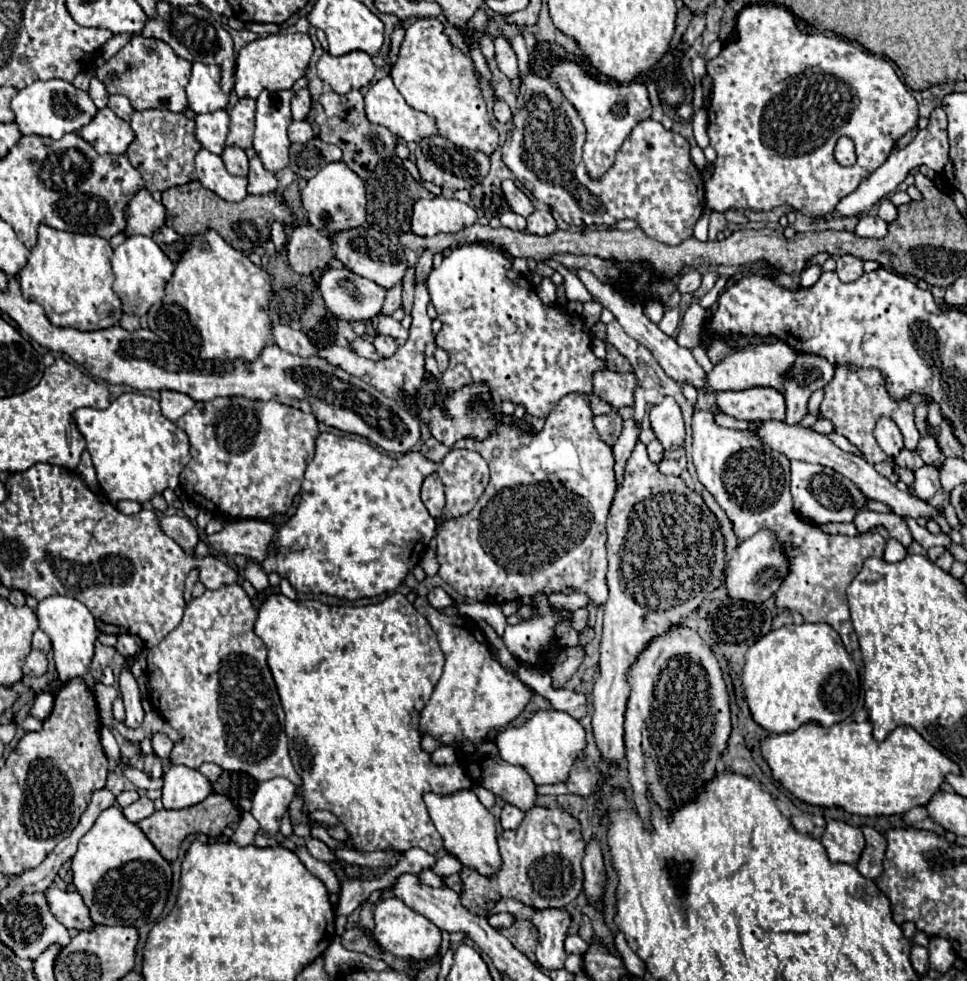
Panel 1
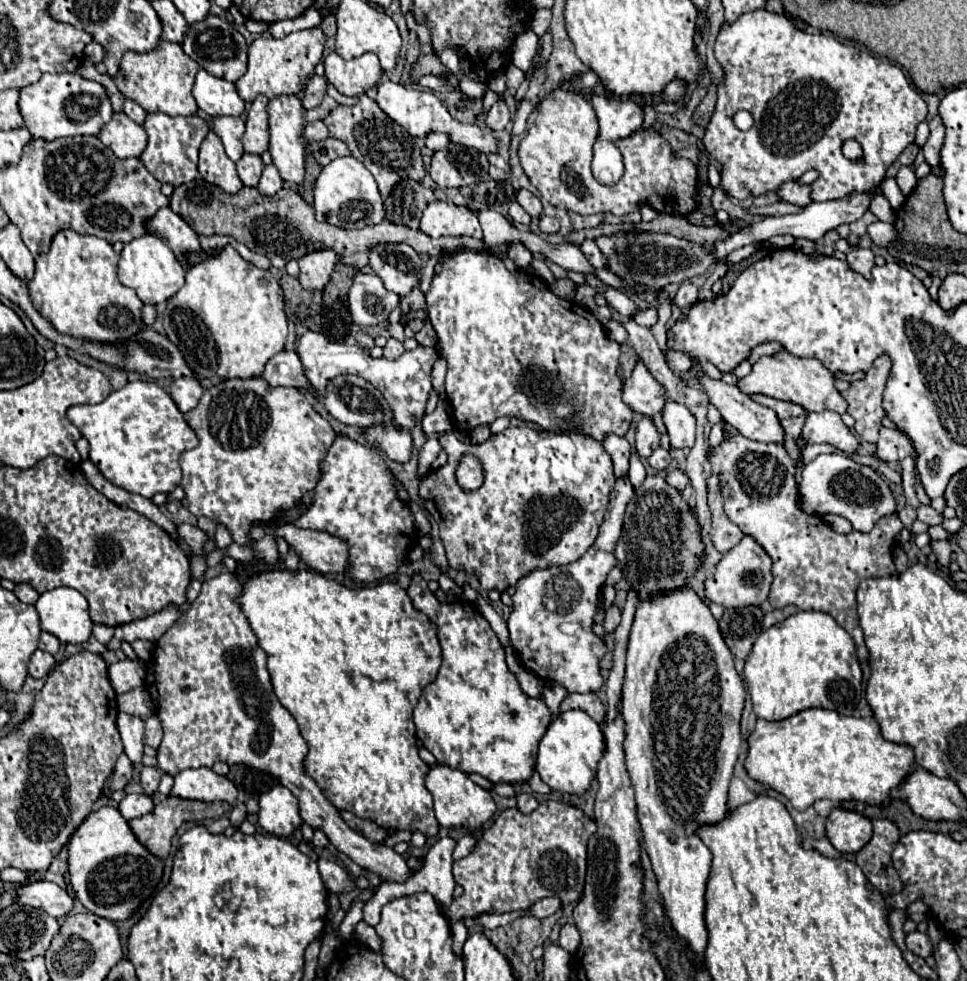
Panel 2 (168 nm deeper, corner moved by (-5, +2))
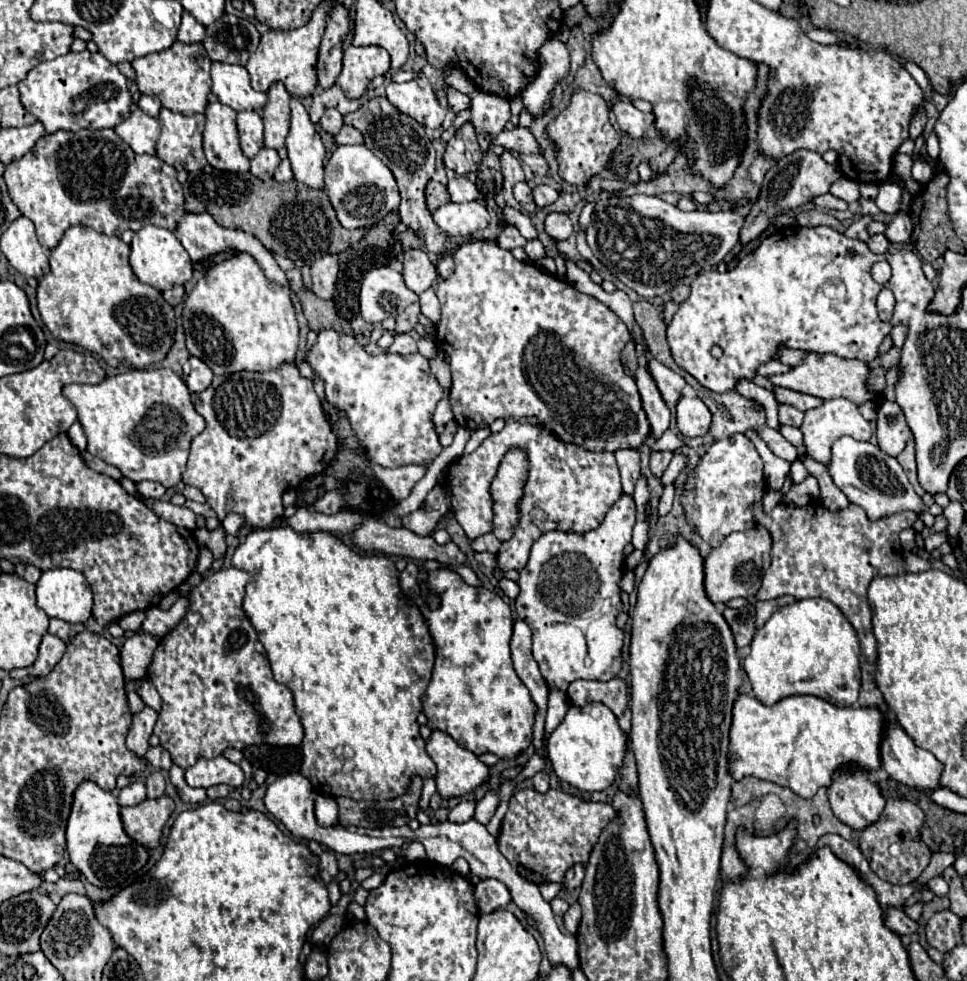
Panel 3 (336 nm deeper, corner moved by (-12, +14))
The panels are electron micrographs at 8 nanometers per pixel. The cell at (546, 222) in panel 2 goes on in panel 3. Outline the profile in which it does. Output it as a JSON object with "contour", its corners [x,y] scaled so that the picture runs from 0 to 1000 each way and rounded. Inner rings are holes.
{"contour":[[[569,217],[563,225],[563,231],[565,231],[565,238],[575,244],[575,246],[581,246],[581,244],[587,244],[592,240],[592,225],[585,217]]]}

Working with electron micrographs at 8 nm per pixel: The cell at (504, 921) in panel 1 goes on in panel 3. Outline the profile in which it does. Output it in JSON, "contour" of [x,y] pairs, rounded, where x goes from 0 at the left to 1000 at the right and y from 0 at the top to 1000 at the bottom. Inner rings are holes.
{"contour":[[[594,882],[592,886],[587,886],[583,902],[585,906],[596,906],[602,902],[602,896],[604,896],[604,882]]]}

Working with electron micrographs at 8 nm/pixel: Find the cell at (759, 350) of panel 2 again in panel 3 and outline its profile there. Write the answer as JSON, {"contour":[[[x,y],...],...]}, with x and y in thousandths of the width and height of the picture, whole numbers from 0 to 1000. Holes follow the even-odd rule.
{"contour":[[[809,356],[807,358],[807,368],[817,372],[817,374],[823,374],[831,368],[831,364],[836,362],[836,358],[821,358],[821,356]]]}

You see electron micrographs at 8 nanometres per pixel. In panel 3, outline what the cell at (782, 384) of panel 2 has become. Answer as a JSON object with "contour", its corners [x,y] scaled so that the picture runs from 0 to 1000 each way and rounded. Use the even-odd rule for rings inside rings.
{"contour":[[[838,360],[829,372],[825,374],[819,374],[815,380],[811,382],[800,382],[796,384],[800,392],[805,394],[815,394],[815,397],[821,397],[821,399],[827,399],[827,401],[836,401],[836,403],[842,403],[842,405],[848,405],[848,407],[862,407],[862,405],[873,405],[877,409],[881,409],[883,413],[891,413],[896,409],[902,409],[902,399],[896,394],[896,388],[898,388],[898,380],[900,380],[900,374],[893,370],[893,368],[877,368],[877,366],[871,366],[871,364],[865,364],[865,362],[846,362],[846,360]]]}

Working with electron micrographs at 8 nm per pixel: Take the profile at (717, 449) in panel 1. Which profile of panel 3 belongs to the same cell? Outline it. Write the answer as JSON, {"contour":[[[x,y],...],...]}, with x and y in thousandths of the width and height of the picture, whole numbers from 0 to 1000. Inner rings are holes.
{"contour":[[[788,515],[780,517],[782,533],[792,537],[798,545],[798,574],[796,580],[788,588],[788,598],[782,604],[782,611],[802,611],[809,607],[819,607],[821,611],[836,611],[836,609],[852,609],[865,615],[865,619],[873,625],[873,629],[883,639],[891,668],[889,672],[896,676],[906,674],[906,651],[902,645],[902,623],[898,617],[896,600],[904,588],[922,588],[935,584],[935,568],[931,558],[931,541],[943,537],[943,533],[949,529],[947,523],[925,523],[922,527],[910,527],[906,531],[900,531],[887,515],[877,515],[869,521],[850,521],[848,515],[834,515],[834,517],[817,517],[817,515],[805,515],[798,519],[798,523],[788,523]]]}

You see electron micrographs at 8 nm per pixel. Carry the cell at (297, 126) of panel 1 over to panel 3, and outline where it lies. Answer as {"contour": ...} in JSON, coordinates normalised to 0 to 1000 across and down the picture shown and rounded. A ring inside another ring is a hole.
{"contour":[[[337,111],[337,115],[335,115],[333,121],[331,121],[331,127],[333,127],[333,131],[335,131],[337,136],[347,138],[347,136],[354,131],[356,123],[354,123],[354,117],[352,117],[347,111]]]}

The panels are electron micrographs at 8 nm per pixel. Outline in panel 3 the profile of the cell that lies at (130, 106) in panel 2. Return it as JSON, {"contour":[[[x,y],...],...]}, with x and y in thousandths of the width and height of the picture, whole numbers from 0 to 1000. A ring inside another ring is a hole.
{"contour":[[[147,97],[145,103],[143,103],[143,109],[145,109],[149,115],[153,115],[155,119],[163,119],[163,115],[165,115],[165,111],[168,111],[168,105],[165,105],[163,99]]]}

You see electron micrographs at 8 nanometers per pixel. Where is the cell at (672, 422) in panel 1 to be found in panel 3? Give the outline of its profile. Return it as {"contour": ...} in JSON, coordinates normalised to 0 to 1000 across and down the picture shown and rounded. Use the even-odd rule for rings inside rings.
{"contour":[[[705,405],[699,415],[699,427],[701,427],[701,439],[707,445],[726,445],[732,441],[734,431],[736,431],[736,421],[734,417],[722,407]]]}

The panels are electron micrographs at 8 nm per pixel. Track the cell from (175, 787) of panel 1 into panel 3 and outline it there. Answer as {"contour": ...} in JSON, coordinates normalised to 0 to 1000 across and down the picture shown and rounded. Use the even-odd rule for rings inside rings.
{"contour":[[[228,770],[223,774],[207,774],[203,780],[192,784],[192,798],[196,802],[211,802],[211,804],[228,798],[234,798],[238,802],[250,802],[252,788],[248,780]]]}

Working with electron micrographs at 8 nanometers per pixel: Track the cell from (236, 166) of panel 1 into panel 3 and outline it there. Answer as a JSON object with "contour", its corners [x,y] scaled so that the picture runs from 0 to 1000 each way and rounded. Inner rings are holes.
{"contour":[[[273,150],[273,152],[269,152],[269,156],[259,166],[261,166],[259,168],[259,176],[269,180],[271,185],[277,185],[277,182],[281,182],[285,170],[290,168],[290,160],[287,160],[285,152]]]}

